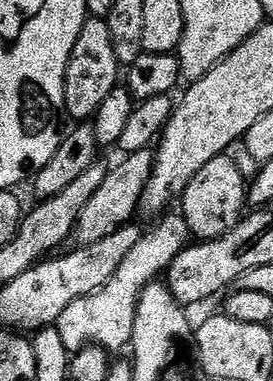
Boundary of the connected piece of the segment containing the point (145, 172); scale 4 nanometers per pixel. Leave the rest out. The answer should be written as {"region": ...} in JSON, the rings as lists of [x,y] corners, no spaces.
{"region":[[[145,148],[139,152],[123,155],[121,158],[123,160],[115,168],[111,167],[107,171],[100,190],[96,190],[96,194],[92,194],[88,206],[84,206],[84,210],[80,210],[78,225],[74,227],[72,235],[75,245],[99,242],[135,219],[134,211],[136,213],[139,211],[144,186],[148,186],[148,178],[154,169],[154,152],[150,148]]]}

